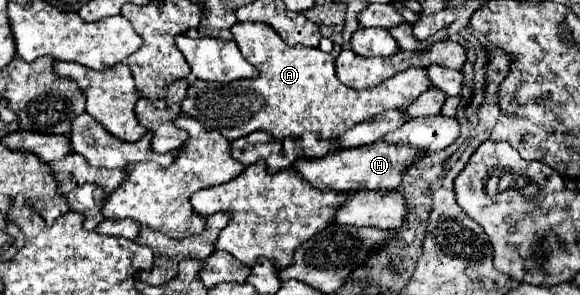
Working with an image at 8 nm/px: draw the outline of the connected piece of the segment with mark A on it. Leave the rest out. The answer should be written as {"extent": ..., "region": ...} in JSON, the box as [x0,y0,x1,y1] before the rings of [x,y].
{"extent":[182,22,432,142],"region":[[[238,22],[232,28],[232,34],[242,56],[260,72],[260,76],[230,84],[192,80],[188,96],[182,102],[184,114],[204,122],[208,130],[220,130],[230,142],[256,130],[264,130],[274,138],[296,140],[304,132],[332,138],[384,110],[408,106],[408,102],[414,102],[432,86],[426,68],[410,68],[384,80],[380,86],[352,90],[336,78],[332,54],[326,54],[320,48],[288,46],[262,22]]]}

